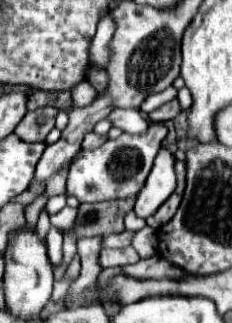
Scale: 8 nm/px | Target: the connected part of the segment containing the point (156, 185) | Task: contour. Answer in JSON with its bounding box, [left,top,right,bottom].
[134,146,176,218]

